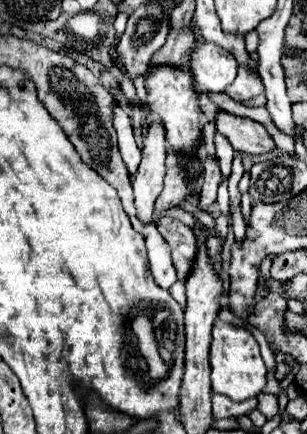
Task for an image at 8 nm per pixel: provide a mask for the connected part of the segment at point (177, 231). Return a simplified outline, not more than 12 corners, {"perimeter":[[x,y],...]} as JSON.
{"perimeter":[[171,217],[155,225],[185,283],[197,255],[195,233]]}

